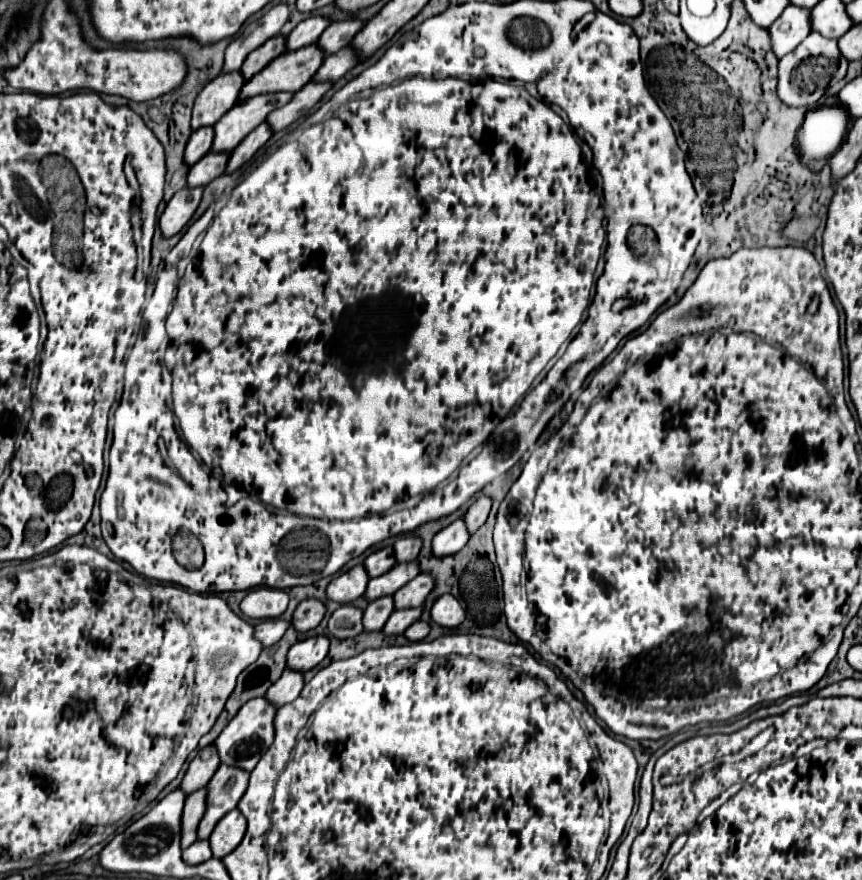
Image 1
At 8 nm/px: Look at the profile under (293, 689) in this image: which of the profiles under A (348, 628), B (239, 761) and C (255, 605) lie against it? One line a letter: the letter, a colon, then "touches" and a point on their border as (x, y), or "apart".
A: apart
B: touches (270, 702)
C: apart

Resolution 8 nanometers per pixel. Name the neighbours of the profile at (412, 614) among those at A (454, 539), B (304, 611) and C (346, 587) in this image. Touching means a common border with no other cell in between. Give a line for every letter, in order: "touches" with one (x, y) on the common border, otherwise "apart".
A: apart
B: apart
C: apart

